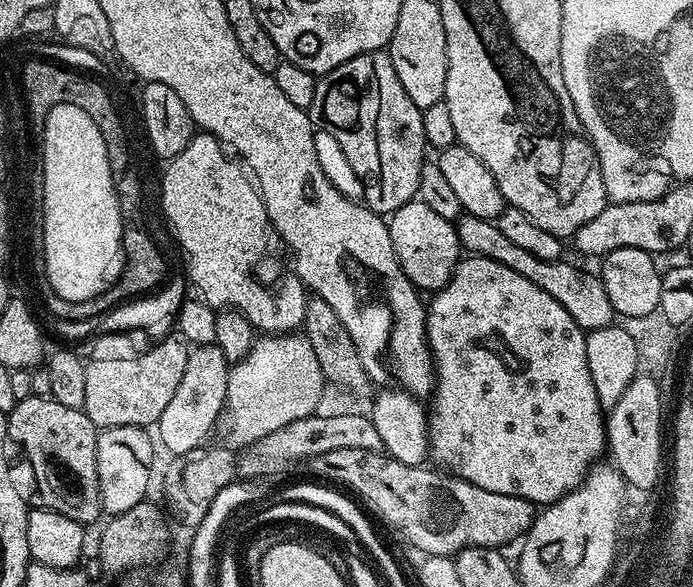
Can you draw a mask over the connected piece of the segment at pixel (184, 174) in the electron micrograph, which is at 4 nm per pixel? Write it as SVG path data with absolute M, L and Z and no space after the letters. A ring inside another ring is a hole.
M207 134L193 135L186 150L167 161L165 168L168 169L160 180L160 204L180 243L182 264L184 262L188 267L187 279L193 289L197 288L195 291L200 299L215 310L232 309L240 312L261 333L295 333L303 325L310 296L299 276L290 267L280 235L268 221L260 189L249 179L245 169L229 155L225 145Z

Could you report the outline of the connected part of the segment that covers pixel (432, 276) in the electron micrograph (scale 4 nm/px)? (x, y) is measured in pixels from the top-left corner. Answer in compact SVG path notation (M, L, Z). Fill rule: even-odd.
M413 198L403 204L397 212L391 213L386 223L396 260L402 266L406 278L410 278L412 285L425 293L428 291L428 294L435 294L448 285L462 259L456 224L430 210L430 206L426 206L426 202L419 198Z

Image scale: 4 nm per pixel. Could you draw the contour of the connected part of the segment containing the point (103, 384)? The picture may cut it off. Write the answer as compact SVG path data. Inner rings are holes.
M179 334L168 336L165 340L158 339L151 345L148 352L142 353L131 359L108 360L107 362L89 359L85 363L86 370L86 402L84 413L90 418L90 422L96 424L97 429L117 428L118 426L134 426L144 428L155 425L162 410L169 405L174 392L182 380L182 374L186 371L186 362L190 344Z

